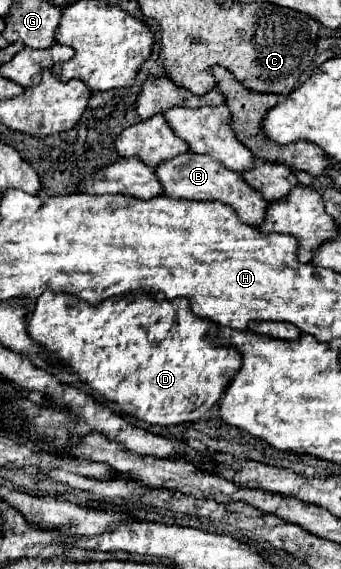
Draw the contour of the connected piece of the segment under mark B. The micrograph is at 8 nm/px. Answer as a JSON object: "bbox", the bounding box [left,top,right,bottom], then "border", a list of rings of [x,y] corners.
{"bbox":[156,154,270,226],"border":[[[180,154],[174,160],[168,160],[156,168],[156,174],[164,186],[164,194],[170,198],[186,198],[186,200],[218,200],[236,210],[236,214],[250,226],[260,226],[266,208],[270,202],[264,200],[260,192],[256,192],[246,180],[238,174],[222,166],[218,160],[212,160],[210,156],[200,156],[200,154]]]}

